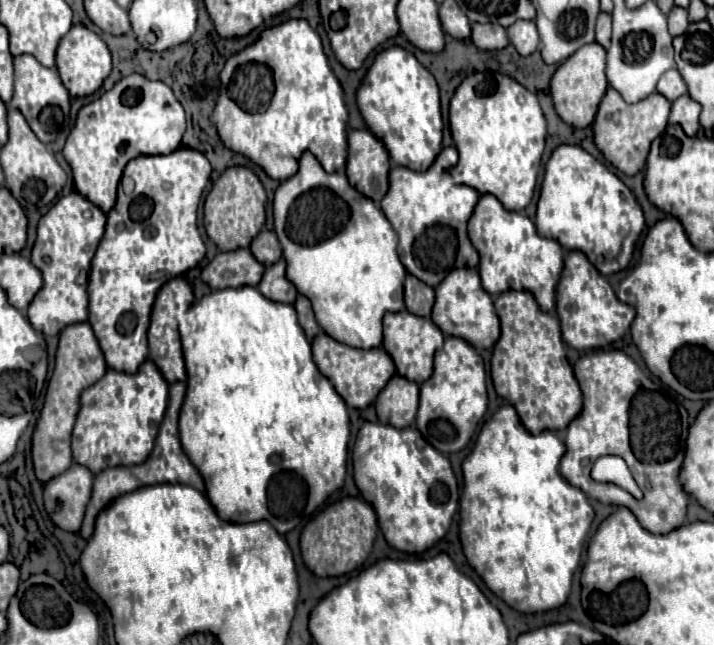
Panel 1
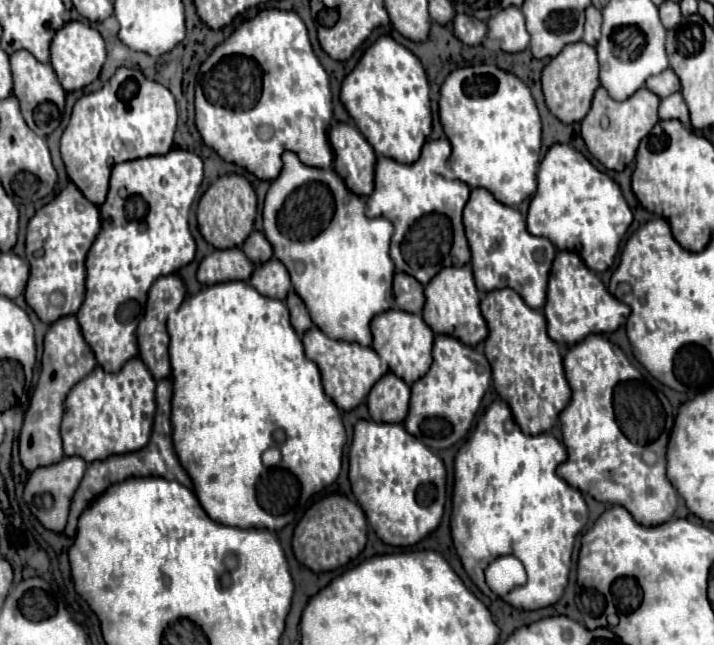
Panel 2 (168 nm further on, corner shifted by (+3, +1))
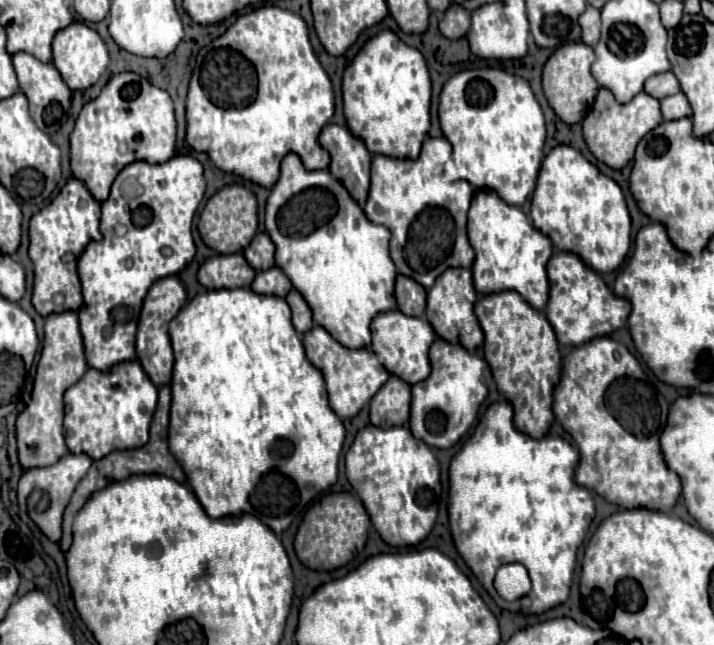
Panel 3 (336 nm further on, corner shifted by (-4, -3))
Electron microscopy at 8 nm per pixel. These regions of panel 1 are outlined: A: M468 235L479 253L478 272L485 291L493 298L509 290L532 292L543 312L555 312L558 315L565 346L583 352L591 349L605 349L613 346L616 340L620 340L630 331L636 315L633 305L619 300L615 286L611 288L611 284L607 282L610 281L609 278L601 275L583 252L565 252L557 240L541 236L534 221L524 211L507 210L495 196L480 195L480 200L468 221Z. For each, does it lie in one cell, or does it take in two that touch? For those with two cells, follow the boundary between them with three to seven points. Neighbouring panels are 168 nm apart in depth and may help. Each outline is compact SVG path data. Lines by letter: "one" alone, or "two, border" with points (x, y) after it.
A: two, border (566, 252), (563, 257), (560, 276), (556, 283), (555, 311)

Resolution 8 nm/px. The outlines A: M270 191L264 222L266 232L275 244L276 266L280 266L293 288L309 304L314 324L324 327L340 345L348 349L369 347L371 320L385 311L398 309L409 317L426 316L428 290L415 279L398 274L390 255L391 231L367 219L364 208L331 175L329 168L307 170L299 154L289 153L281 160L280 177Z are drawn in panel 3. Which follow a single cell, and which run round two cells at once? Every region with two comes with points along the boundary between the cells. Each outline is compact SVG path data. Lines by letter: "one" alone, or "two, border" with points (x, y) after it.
A: two, border (397, 273), (393, 287), (397, 308)

